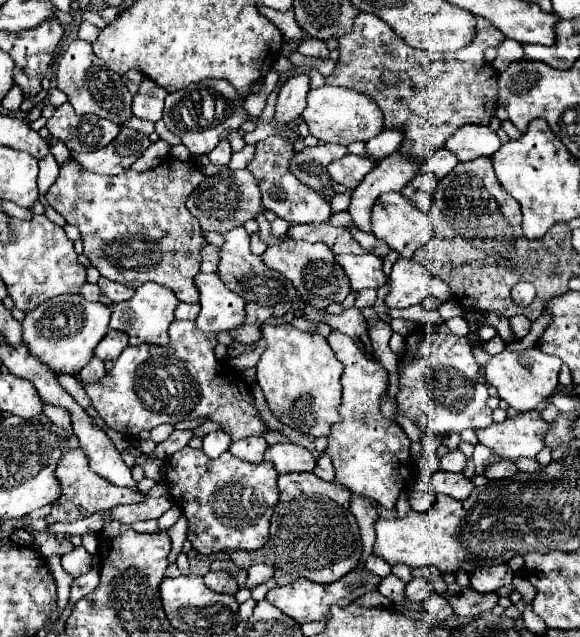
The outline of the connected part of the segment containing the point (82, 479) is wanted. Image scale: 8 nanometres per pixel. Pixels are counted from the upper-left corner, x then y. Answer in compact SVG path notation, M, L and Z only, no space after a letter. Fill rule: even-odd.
M66 436L62 438L62 446L64 446L66 454L62 456L62 462L58 462L58 470L56 470L58 480L62 482L62 498L58 498L58 502L52 504L52 512L46 516L46 522L48 524L76 522L76 520L88 518L88 516L92 516L96 512L110 510L110 508L114 508L118 504L136 504L136 502L142 502L144 500L144 494L140 490L114 486L106 478L102 478L96 472L92 472L88 468L86 454L80 448L76 448L76 450L66 448Z

